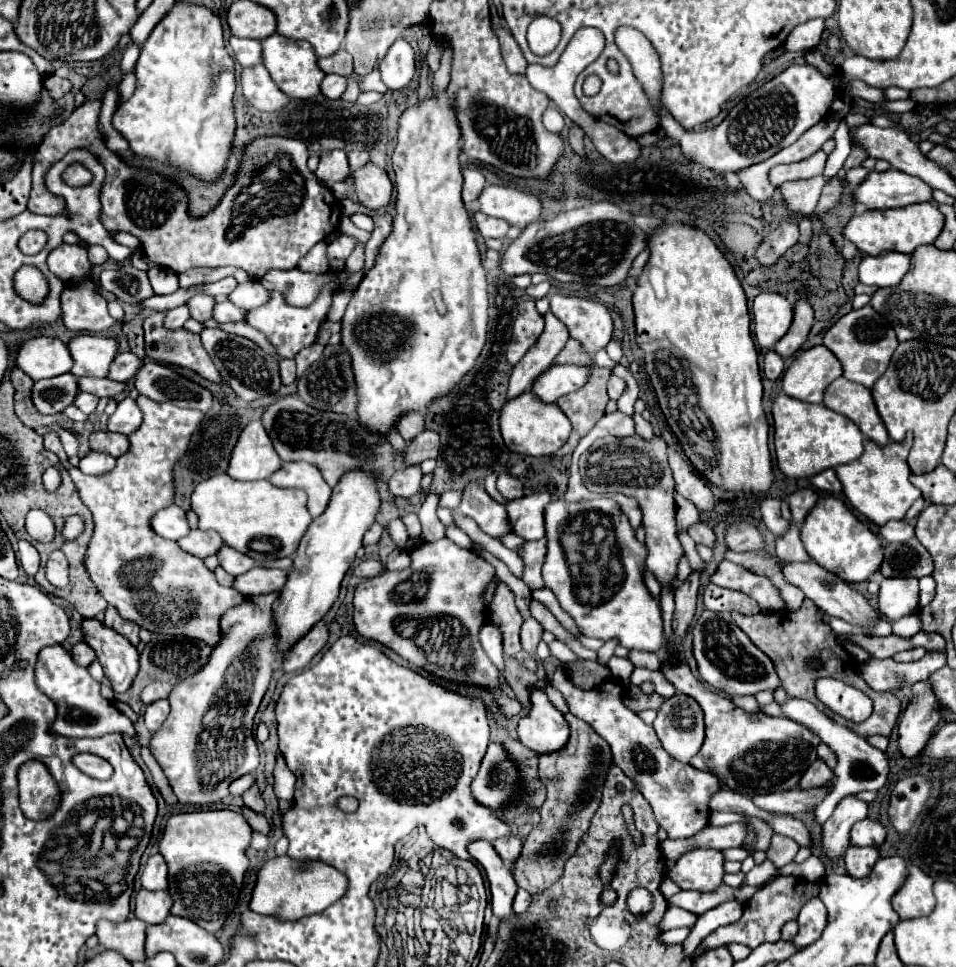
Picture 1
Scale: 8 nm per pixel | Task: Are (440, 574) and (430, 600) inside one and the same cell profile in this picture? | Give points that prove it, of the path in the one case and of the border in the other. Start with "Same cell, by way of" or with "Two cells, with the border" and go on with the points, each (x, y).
Same cell, by way of (440, 587)

